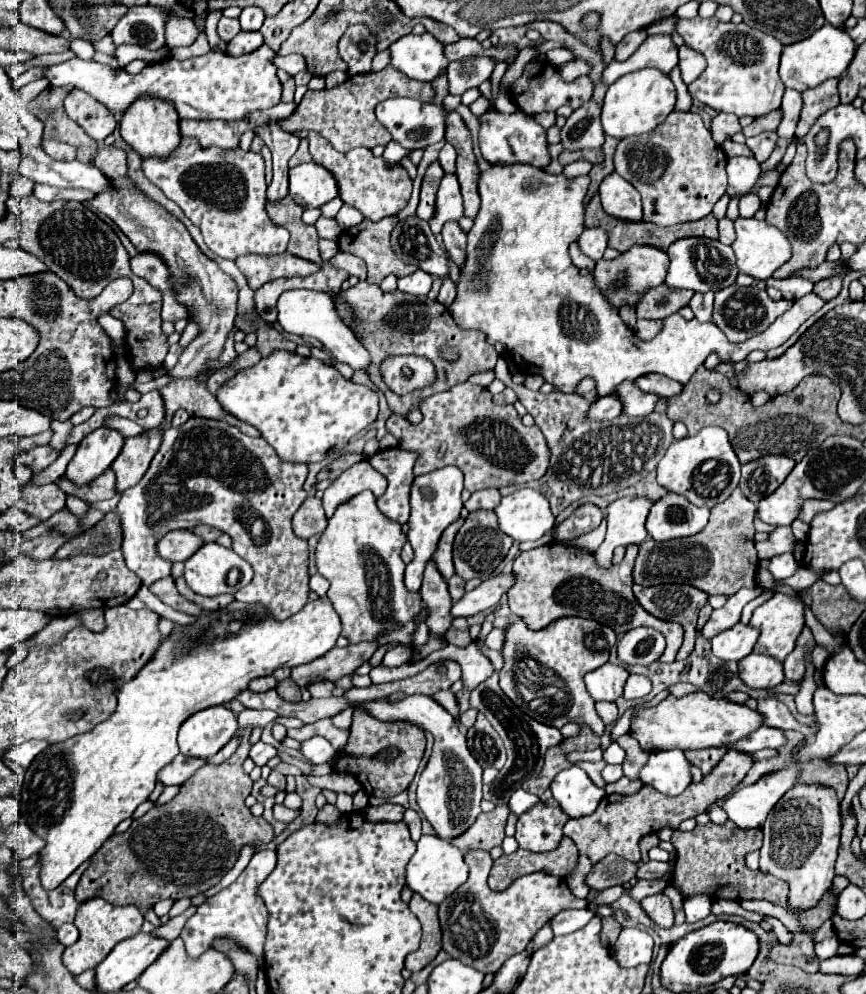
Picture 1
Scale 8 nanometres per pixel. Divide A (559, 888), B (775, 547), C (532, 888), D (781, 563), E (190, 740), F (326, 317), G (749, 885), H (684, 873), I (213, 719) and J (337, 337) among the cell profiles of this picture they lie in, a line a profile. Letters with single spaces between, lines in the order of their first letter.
A C
B
D
E I
F J
G H

